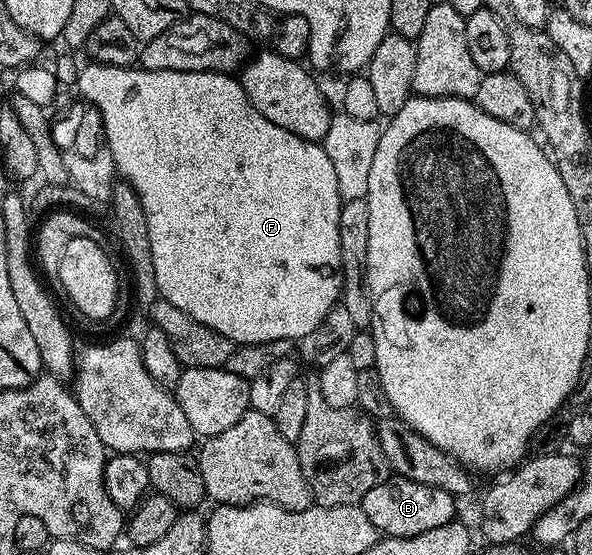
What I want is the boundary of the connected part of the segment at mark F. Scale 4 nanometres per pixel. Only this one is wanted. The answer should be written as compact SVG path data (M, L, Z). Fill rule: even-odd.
M90 61L78 73L78 89L82 92L81 100L89 103L98 109L103 121L104 145L108 150L108 155L114 161L114 168L117 176L134 189L139 196L140 203L143 204L144 215L147 216L148 239L151 240L153 266L156 269L156 283L158 284L158 296L163 301L172 303L172 307L180 307L196 323L204 323L204 327L212 327L212 331L220 331L220 335L228 335L228 339L234 341L235 346L259 345L269 341L293 341L297 342L298 337L309 338L316 327L320 327L320 319L332 311L334 305L339 304L342 295L342 256L340 255L340 211L343 207L343 199L340 191L336 187L336 167L332 167L332 159L328 159L326 150L317 141L300 139L300 135L292 135L292 131L284 131L284 127L276 127L276 123L271 123L252 107L248 95L244 91L241 80L237 76L229 73L205 73L204 71L148 71L141 67L116 67L106 65L102 61Z

